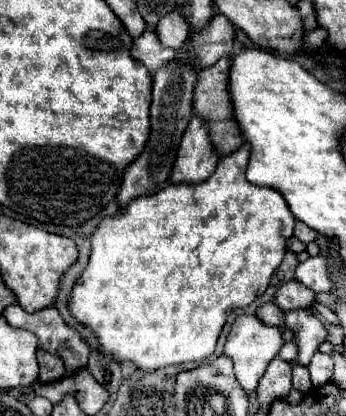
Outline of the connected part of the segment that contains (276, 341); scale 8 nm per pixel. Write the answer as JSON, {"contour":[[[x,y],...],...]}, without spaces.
{"contour":[[[251,314],[237,316],[237,320],[235,320],[235,324],[227,336],[225,354],[233,360],[237,380],[245,392],[249,392],[253,396],[253,392],[255,392],[259,380],[263,378],[269,362],[279,354],[281,346],[283,346],[283,330],[269,326],[269,324],[263,324],[263,320],[259,320],[257,316],[251,316]]]}

